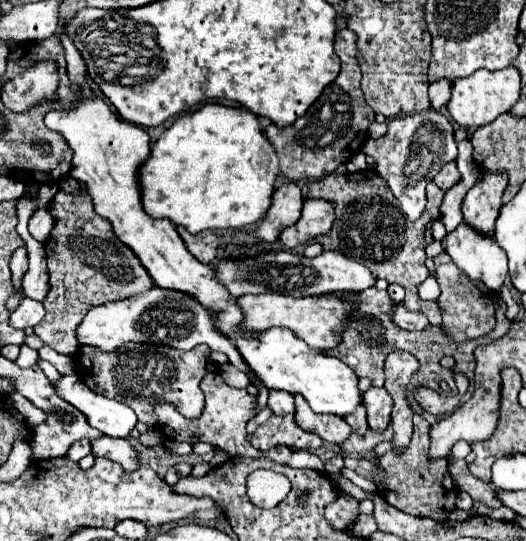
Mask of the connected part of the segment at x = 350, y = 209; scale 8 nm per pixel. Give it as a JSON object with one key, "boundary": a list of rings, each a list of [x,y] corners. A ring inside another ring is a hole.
{"boundary":[[[363,170],[363,172],[341,172],[341,174],[331,174],[331,176],[325,176],[323,180],[315,180],[311,186],[309,186],[309,198],[323,198],[327,202],[333,204],[335,208],[335,222],[331,226],[331,230],[319,238],[315,238],[315,242],[323,244],[325,250],[335,250],[335,252],[341,252],[341,254],[347,254],[349,258],[353,258],[355,262],[361,262],[365,264],[371,274],[375,278],[385,278],[389,284],[399,284],[405,288],[405,300],[403,300],[403,306],[413,310],[413,312],[423,312],[427,318],[429,318],[429,324],[441,324],[441,308],[437,304],[437,300],[421,300],[419,298],[419,284],[429,276],[429,270],[425,266],[425,246],[433,240],[431,236],[431,224],[441,216],[439,214],[439,206],[441,206],[441,200],[443,200],[443,190],[439,186],[435,186],[433,182],[429,182],[427,186],[427,206],[421,214],[419,220],[411,222],[397,206],[395,202],[395,196],[393,192],[389,190],[389,186],[385,184],[383,178],[379,178],[373,170]]]}

